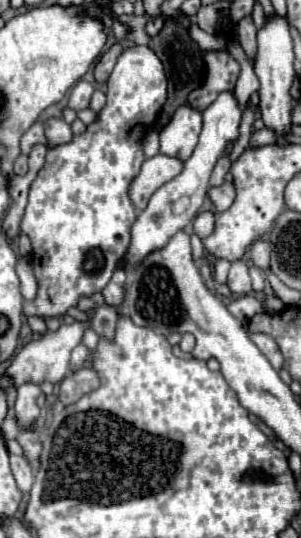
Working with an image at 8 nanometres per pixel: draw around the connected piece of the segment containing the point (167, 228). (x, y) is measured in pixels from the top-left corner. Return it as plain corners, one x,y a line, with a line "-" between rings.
222,92
206,110
204,110
204,126
200,132
200,140
192,152
192,156
184,162
184,170
164,186
160,186
154,196
150,198
146,210
136,218
132,224
132,240
126,254
126,268
132,268
138,264
146,254
152,250
158,250
166,246
170,236
174,236
178,230
182,230
186,224
194,220
194,216
200,212
200,206
208,194
208,178
218,164
218,158
226,154
226,148
234,144
240,138
240,124
242,124
242,106
238,104
234,92

